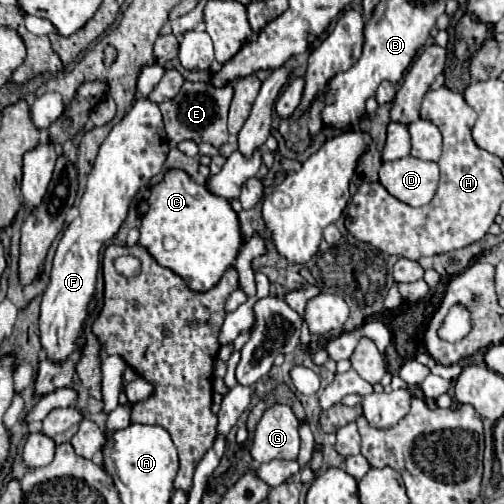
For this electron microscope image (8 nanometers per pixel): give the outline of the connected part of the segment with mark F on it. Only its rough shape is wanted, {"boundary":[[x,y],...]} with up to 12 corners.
{"boundary":[[136,99],[100,145],[54,255],[40,341],[74,351],[100,249],[168,151],[162,113]]}

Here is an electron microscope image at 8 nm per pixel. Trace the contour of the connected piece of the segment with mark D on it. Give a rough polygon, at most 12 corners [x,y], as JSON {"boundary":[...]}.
{"boundary":[[416,157],[382,163],[380,183],[406,205],[432,201],[438,165]]}

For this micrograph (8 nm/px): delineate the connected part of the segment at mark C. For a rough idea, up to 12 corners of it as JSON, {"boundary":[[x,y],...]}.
{"boundary":[[184,171],[152,187],[140,245],[208,291],[236,261],[238,215]]}

